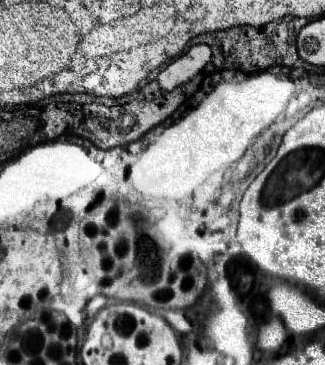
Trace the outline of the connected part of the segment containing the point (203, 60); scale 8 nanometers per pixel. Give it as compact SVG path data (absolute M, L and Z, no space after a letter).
M207 44L191 46L187 54L173 60L165 70L161 70L161 74L157 76L157 82L163 90L171 92L187 84L195 74L199 74L209 60L211 60L211 48Z

